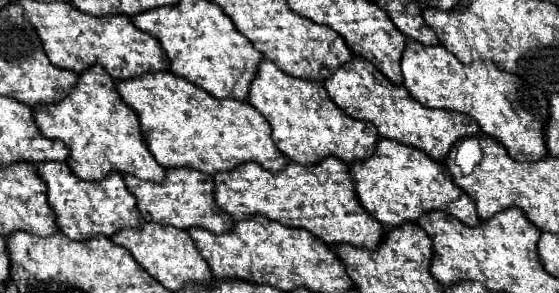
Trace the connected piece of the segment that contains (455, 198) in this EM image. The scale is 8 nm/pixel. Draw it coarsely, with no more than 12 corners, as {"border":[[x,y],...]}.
{"border":[[380,139],[350,165],[362,207],[386,227],[444,211],[474,201],[442,163]]}

